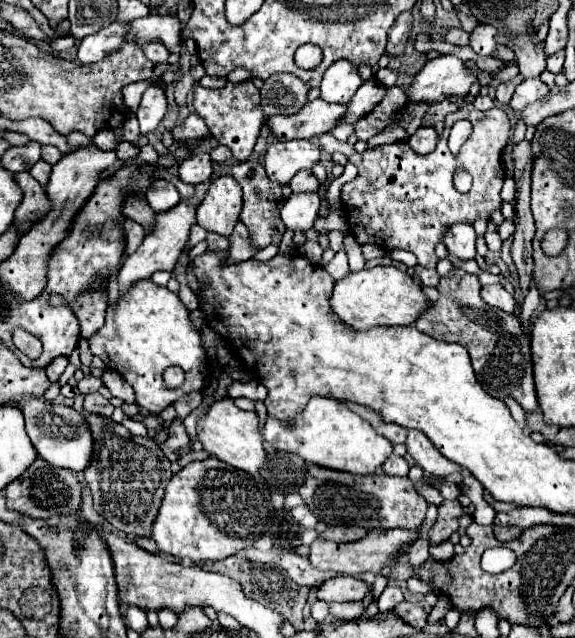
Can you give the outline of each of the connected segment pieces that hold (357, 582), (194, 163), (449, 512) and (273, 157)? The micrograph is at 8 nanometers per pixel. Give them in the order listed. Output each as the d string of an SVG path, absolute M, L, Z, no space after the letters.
M331 577L329 581L325 581L319 591L317 591L317 597L321 601L337 601L337 603L361 603L363 597L367 593L373 593L371 587L359 579L359 577Z
M197 153L179 165L179 179L183 183L199 185L207 181L211 173L213 173L213 163L211 163L209 153Z
M443 501L443 503L439 505L437 521L435 521L433 527L429 529L431 543L441 543L443 539L449 539L449 535L459 529L457 517L463 515L463 513L465 513L465 511L463 511L463 507L459 505L459 501Z
M273 141L265 153L269 179L287 185L301 169L311 169L319 161L321 147L311 141Z

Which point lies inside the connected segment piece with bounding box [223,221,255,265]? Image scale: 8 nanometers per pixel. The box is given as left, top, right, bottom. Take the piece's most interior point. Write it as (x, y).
(240, 249)

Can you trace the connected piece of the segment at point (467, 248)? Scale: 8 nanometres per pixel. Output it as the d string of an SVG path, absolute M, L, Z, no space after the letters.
M455 223L453 227L449 227L443 243L447 245L449 253L459 257L461 261L475 257L475 231L467 223Z

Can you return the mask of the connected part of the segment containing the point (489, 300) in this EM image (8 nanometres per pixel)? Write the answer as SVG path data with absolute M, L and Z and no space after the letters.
M501 283L481 287L481 297L483 297L483 301L487 305L499 307L499 309L503 309L507 313L513 313L515 311L515 299L513 299L513 295Z

